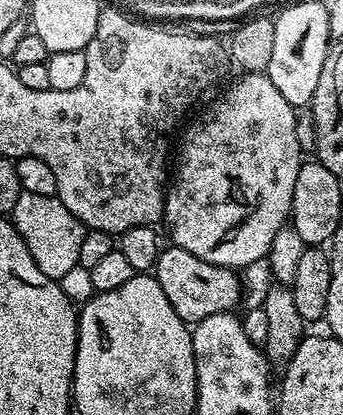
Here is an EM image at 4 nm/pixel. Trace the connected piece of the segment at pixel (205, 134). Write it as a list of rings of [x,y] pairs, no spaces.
[[[247,73],[239,79],[187,132],[183,135],[183,149],[179,153],[179,168],[174,168],[173,178],[165,191],[163,200],[163,219],[167,223],[167,231],[171,234],[170,242],[174,246],[185,249],[193,253],[193,257],[201,257],[201,261],[209,261],[213,265],[230,267],[232,269],[242,269],[251,262],[257,262],[258,259],[268,258],[268,251],[273,245],[273,239],[277,231],[281,230],[288,222],[291,213],[291,202],[293,201],[293,184],[297,182],[297,173],[301,156],[299,156],[299,131],[295,128],[296,108],[281,97],[280,91],[269,81],[266,73]]]

